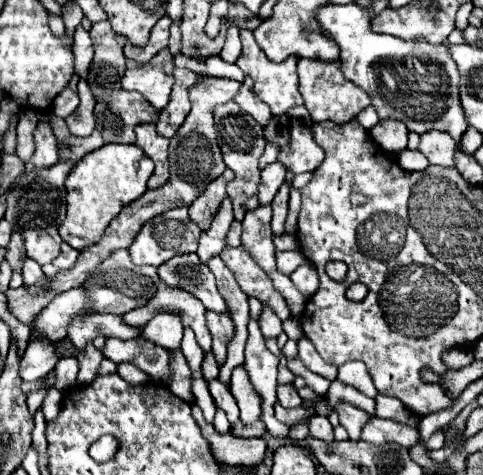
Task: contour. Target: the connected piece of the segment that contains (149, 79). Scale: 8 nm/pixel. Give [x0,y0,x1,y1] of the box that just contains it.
[122,48,175,110]

